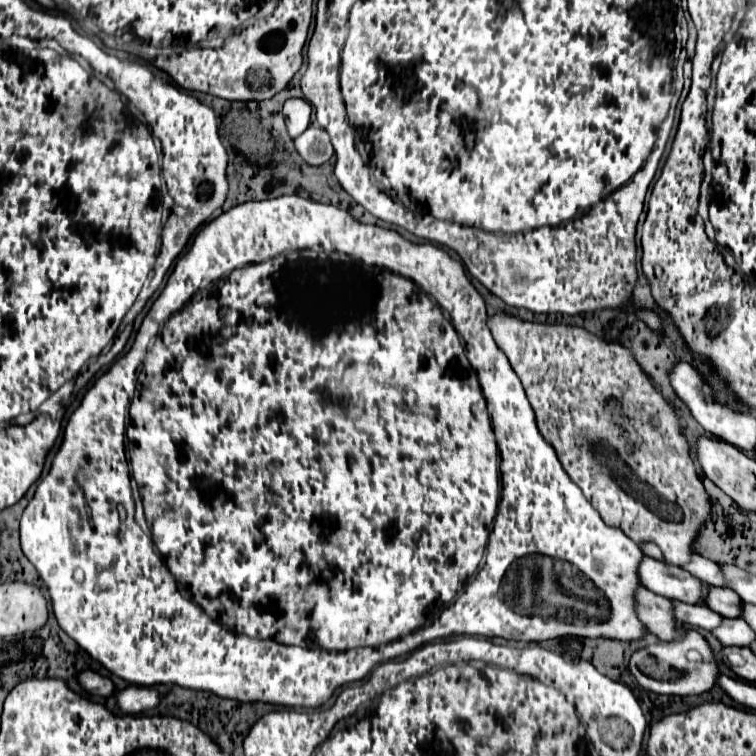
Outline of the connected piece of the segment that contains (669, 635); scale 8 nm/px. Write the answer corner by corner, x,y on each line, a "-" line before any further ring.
641,587
637,591
637,615
645,621
647,629
657,635
661,641
675,639
677,619
673,613
673,601
661,595
651,593
649,589

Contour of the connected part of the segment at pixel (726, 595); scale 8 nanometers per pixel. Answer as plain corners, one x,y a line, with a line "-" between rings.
709,587
709,595
705,597
705,605
709,605
713,611
721,613
723,617
741,617
741,597
737,597
735,591
725,587

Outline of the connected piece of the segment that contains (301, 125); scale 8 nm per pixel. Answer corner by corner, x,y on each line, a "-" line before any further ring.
287,99
283,107
289,135
299,137
311,123
311,105
305,99

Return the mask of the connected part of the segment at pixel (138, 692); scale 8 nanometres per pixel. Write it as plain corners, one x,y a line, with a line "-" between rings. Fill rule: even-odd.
127,687
117,695
117,703
125,713
143,713
159,705
159,691
151,687

